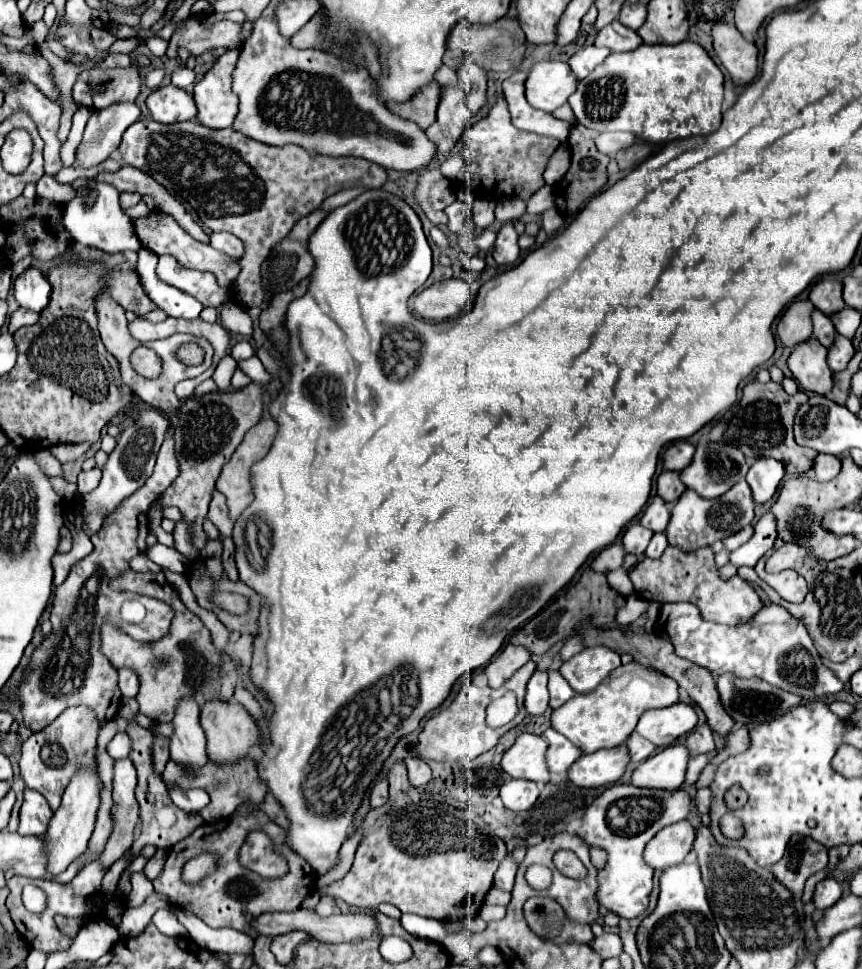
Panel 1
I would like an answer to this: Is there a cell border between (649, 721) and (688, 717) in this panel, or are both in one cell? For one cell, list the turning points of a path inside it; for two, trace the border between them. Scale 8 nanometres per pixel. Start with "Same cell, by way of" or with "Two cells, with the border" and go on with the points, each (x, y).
Same cell, by way of (657, 720), (671, 723)

